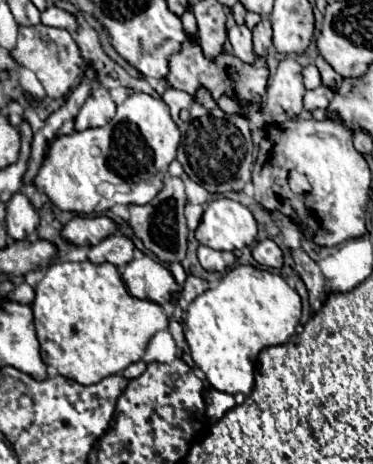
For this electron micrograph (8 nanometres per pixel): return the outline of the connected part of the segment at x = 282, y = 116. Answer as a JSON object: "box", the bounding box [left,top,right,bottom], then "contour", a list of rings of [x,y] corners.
{"box":[264,57,306,123],"contour":[[[286,57],[270,77],[264,113],[274,123],[296,119],[302,113],[302,97],[306,89],[300,71],[300,63],[294,57]]]}

